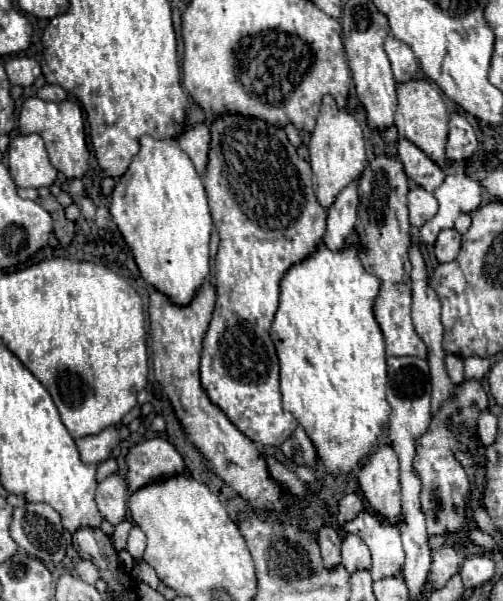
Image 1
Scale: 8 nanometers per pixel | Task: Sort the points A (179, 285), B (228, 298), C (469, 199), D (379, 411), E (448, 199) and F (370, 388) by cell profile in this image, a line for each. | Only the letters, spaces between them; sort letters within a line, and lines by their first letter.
A
B
C E
D F

